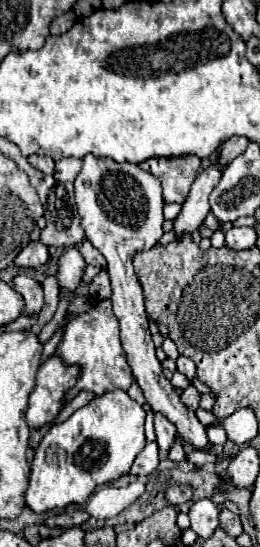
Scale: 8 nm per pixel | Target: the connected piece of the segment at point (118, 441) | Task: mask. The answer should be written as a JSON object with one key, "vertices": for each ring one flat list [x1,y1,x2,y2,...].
{"vertices":[[114,390,104,396,96,396,92,402,76,410,66,422,54,424,36,448,36,456,32,460,30,484,26,490,26,504,38,514,54,508,64,508,68,504,84,504,98,484,106,484,118,480,122,474,128,474,134,458,146,446,144,416,146,412,140,404,130,400,126,392]]}

